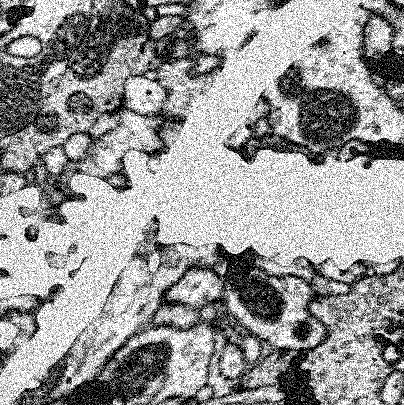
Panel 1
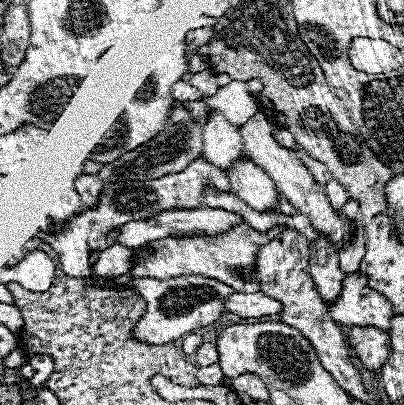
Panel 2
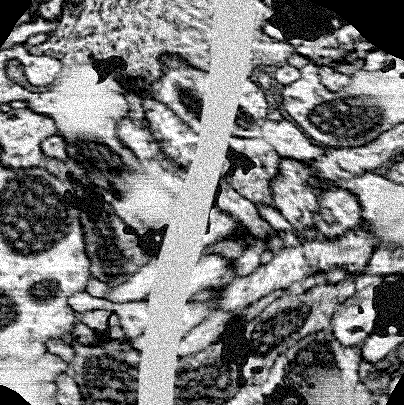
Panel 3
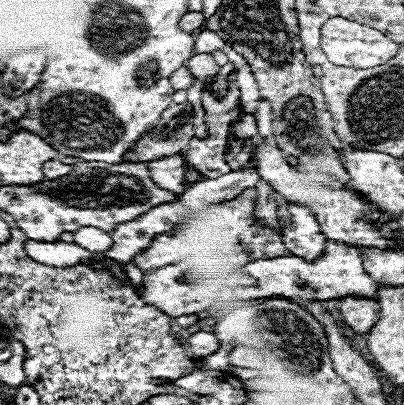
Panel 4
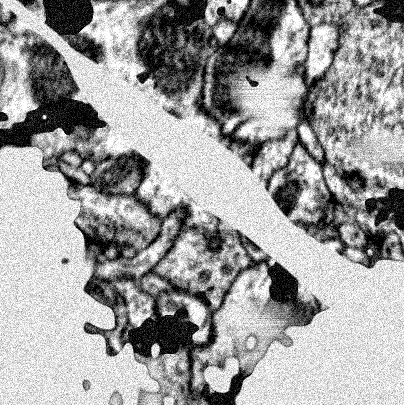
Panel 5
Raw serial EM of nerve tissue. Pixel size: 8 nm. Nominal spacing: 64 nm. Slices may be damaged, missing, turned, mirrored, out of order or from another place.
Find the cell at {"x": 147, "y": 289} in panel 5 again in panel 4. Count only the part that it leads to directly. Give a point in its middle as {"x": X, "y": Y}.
{"x": 265, "y": 206}

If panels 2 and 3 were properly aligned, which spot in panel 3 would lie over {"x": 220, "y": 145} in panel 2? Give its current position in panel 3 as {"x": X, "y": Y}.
{"x": 210, "y": 267}

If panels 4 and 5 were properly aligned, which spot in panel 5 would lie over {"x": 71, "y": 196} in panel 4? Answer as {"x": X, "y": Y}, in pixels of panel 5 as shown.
{"x": 251, "y": 57}

